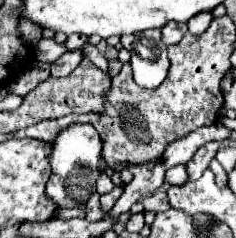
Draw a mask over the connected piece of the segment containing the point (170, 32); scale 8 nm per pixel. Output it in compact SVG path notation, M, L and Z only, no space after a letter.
M168 22L168 24L162 28L162 42L164 42L166 46L178 44L186 32L188 32L188 26L186 26L186 24Z

